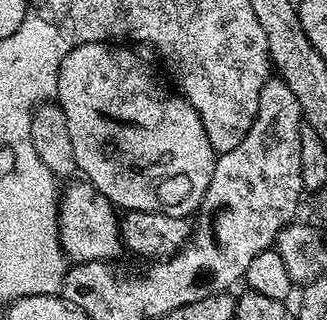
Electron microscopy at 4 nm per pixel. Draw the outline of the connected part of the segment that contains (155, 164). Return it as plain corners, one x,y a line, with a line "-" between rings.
90,42
89,44
69,47
58,74
55,99
58,101
60,109
66,114
66,126
70,126
70,142
74,142
76,167
79,175
94,185
109,202
116,205
117,209
129,212
146,210
147,212
161,212
171,216
191,217
199,209
202,198
206,194
206,186
210,186
210,178
214,178
214,166
218,153
210,146
206,126
202,126
202,118
198,118
194,106
190,106
190,102
175,91
172,91
173,93
167,92
156,81
156,76
152,73
151,66
144,61
143,54
135,52
132,48
135,47
125,46
120,42

